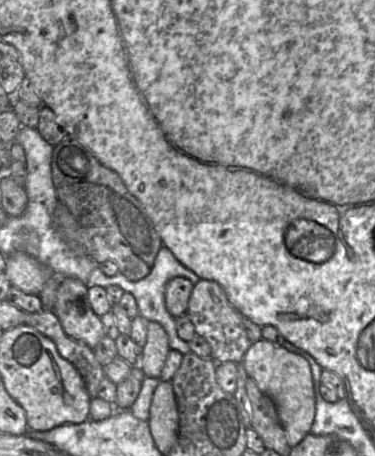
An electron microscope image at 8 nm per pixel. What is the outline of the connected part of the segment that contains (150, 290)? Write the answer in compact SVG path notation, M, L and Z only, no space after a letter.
M162 246L155 259L154 266L151 272L139 281L130 281L120 272L113 277L106 276L98 267L92 270L87 283L87 287L103 287L107 288L110 285L117 285L125 292L130 293L135 298L139 315L147 321L155 321L159 323L168 335L168 344L171 350L179 351L181 354L189 354L191 352L188 343L182 340L177 333L175 318L167 311L165 305L165 286L173 278L187 278L192 284L197 284L201 279L191 270L182 265L173 253L165 246Z

